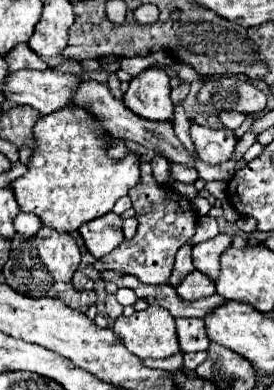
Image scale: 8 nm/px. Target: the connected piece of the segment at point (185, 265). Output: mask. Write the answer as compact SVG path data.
M184 243L178 253L176 253L176 263L174 263L174 271L168 279L168 285L176 287L178 283L182 283L182 279L194 271L194 265L192 265L192 257L190 257L190 251L192 251L192 245L190 243Z

